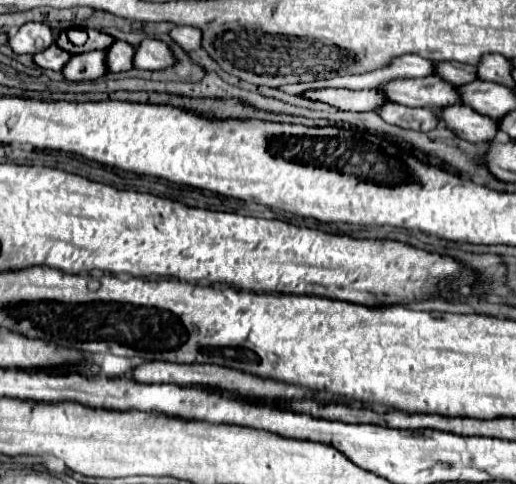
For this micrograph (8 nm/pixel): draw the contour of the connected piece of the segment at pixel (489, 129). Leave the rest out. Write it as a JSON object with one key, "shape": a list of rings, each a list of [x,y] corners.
{"shape":[[[453,105],[443,109],[441,119],[457,137],[469,143],[491,143],[499,131],[499,123],[487,115],[473,111],[469,105]]]}

